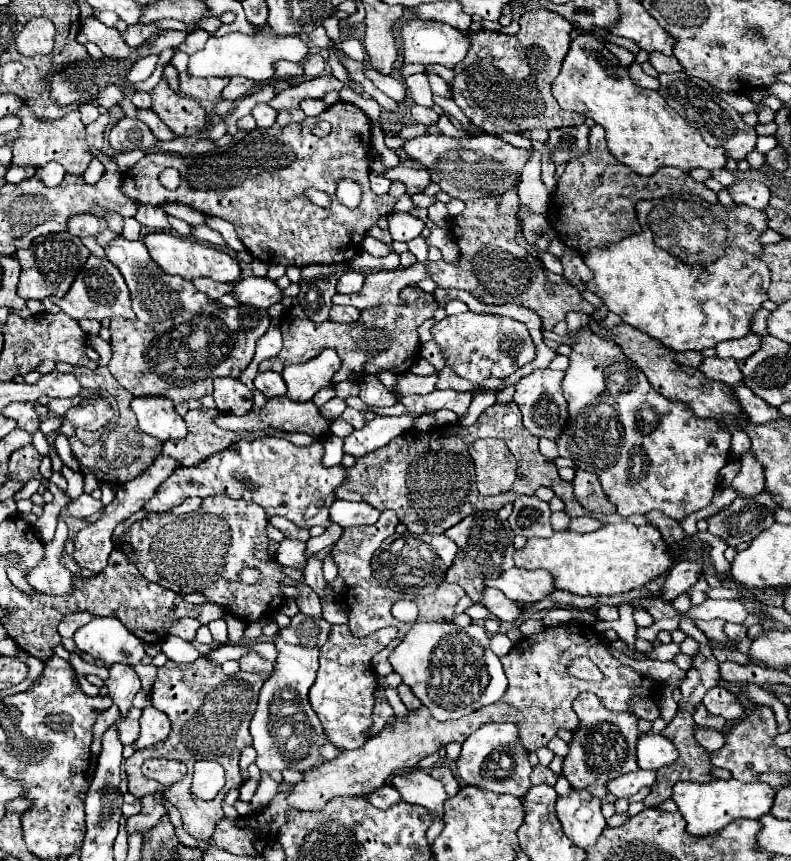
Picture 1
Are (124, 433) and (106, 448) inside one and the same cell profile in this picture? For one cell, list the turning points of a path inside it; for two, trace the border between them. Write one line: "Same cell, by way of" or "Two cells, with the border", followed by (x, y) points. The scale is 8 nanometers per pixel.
Same cell, by way of (112, 438)

